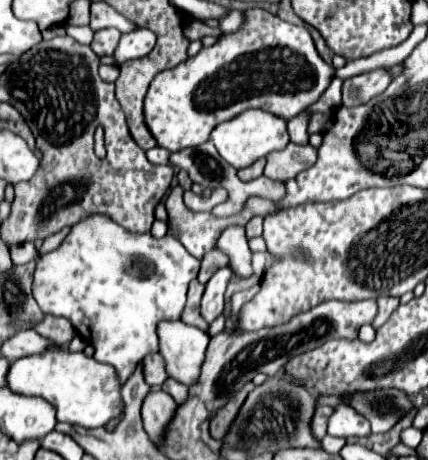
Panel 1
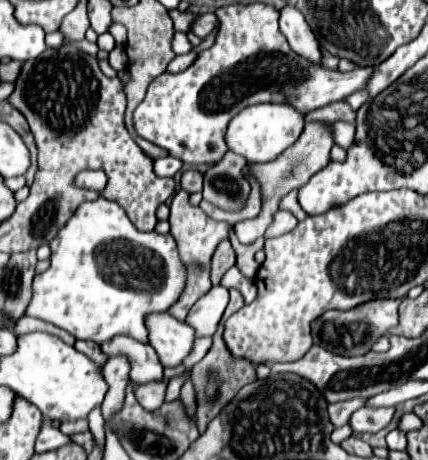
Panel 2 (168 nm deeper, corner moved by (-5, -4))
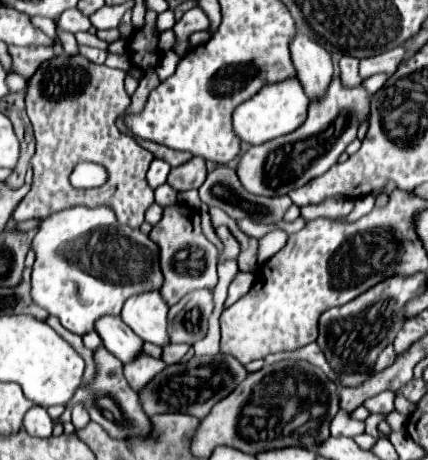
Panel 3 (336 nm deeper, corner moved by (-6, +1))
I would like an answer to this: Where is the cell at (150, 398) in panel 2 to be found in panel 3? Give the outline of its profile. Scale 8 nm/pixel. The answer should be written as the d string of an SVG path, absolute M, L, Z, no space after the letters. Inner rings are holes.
M142 353L136 361L124 365L124 377L130 383L130 387L134 387L134 391L140 393L140 389L146 387L146 383L150 383L150 379L154 379L154 375L158 375L164 367L166 363L162 359L152 359L146 353Z

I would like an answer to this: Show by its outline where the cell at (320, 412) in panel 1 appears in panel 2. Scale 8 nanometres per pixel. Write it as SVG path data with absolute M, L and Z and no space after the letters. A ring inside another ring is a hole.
M353 398L353 400L343 400L343 402L329 404L329 418L331 418L331 422L333 422L337 428L343 426L343 424L347 424L349 418L351 418L351 414L353 414L357 408L365 406L365 402L367 402L367 398Z

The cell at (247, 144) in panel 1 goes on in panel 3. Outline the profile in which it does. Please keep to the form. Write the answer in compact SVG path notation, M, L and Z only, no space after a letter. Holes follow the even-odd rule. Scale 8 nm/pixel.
M286 79L282 83L266 85L258 95L254 95L250 101L244 101L238 109L234 109L234 115L232 115L234 133L238 135L240 141L250 145L262 145L276 137L288 135L304 123L308 103L310 101L302 85L298 83L298 79Z

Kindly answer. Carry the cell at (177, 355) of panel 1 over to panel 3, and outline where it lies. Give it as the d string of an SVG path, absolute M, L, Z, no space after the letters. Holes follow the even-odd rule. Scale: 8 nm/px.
M158 291L130 297L122 309L122 321L130 325L144 341L158 347L170 345L168 305Z

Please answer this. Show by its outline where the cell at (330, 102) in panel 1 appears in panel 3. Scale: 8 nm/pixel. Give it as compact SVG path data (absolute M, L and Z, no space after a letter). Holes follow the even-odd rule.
M374 75L374 77L370 77L370 79L366 79L364 83L362 83L362 87L370 93L370 95L374 95L384 83L386 83L386 79L388 79L388 75Z

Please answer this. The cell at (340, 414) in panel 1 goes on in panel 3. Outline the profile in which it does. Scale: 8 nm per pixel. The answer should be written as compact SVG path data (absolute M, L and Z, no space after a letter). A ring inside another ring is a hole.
M382 391L380 395L366 399L366 403L362 403L370 413L380 413L380 415L388 415L394 409L394 393L392 391Z

